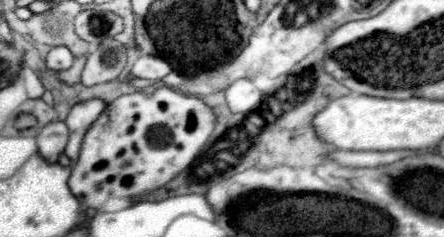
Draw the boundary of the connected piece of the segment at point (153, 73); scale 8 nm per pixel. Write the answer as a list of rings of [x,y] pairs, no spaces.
[[[141,56],[141,58],[133,64],[127,80],[133,80],[133,78],[161,80],[161,78],[167,76],[169,72],[171,72],[171,66],[169,66],[167,60],[163,60],[163,58],[159,58],[159,56]]]

